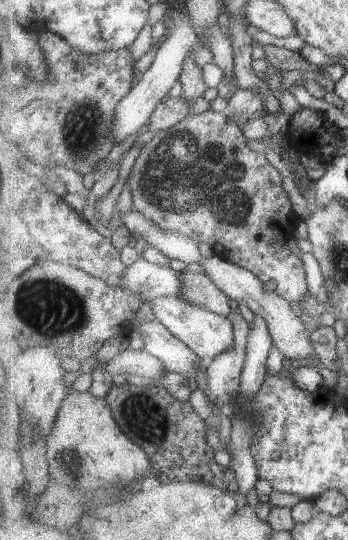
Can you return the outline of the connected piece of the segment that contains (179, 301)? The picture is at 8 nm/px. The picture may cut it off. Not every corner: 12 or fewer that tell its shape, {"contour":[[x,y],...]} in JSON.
{"contour":[[179,296],[149,303],[204,360],[235,345],[228,317]]}

